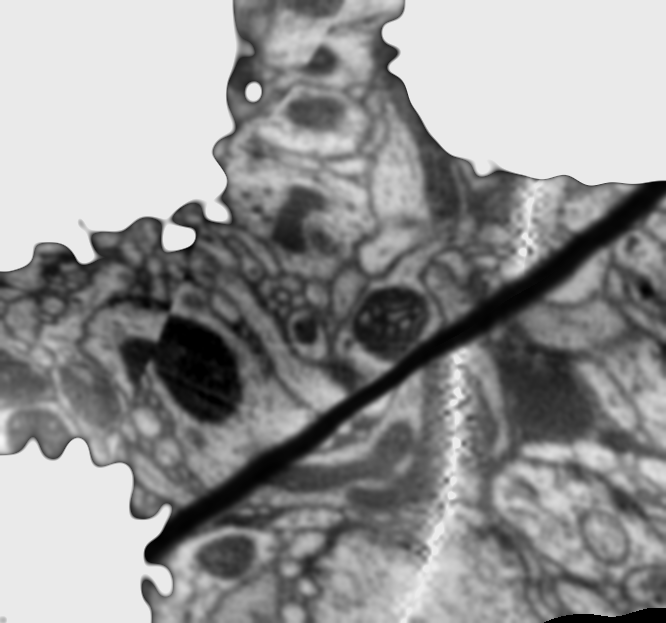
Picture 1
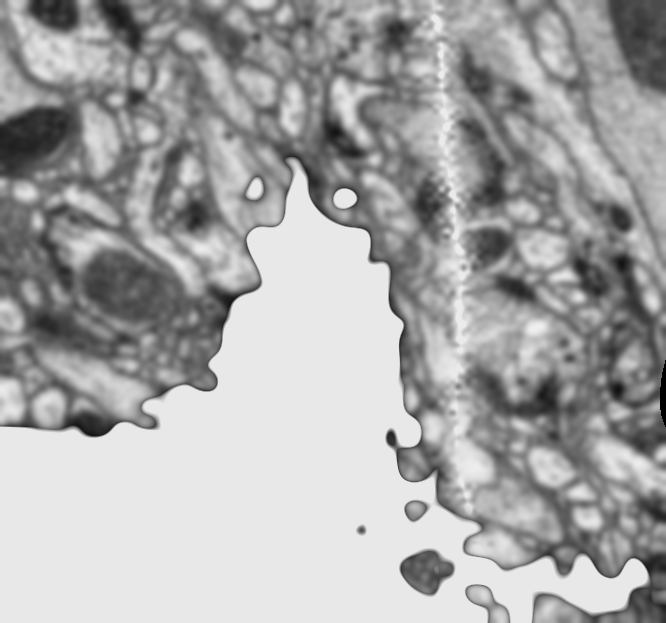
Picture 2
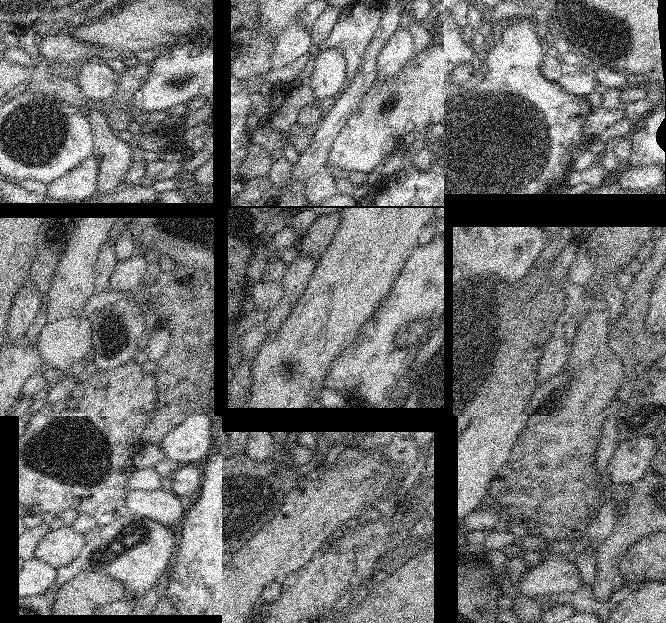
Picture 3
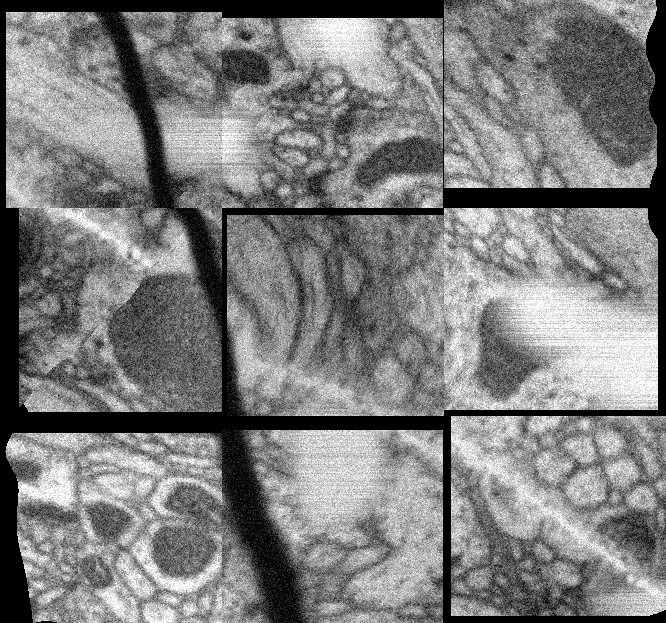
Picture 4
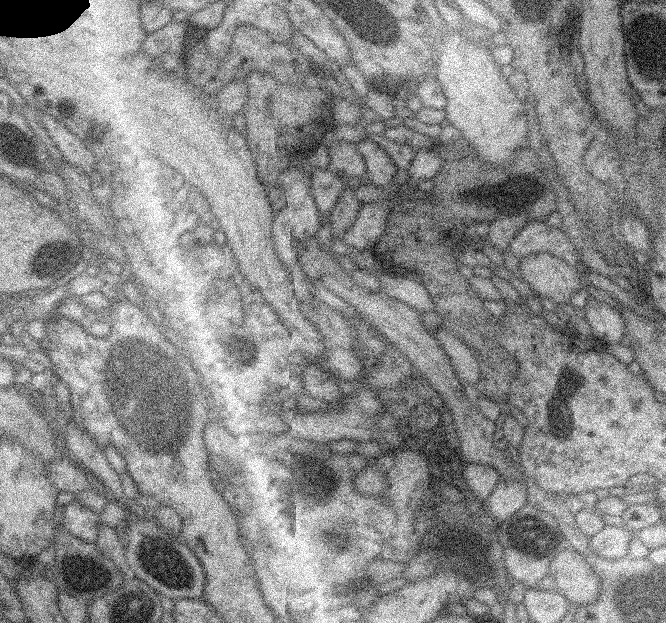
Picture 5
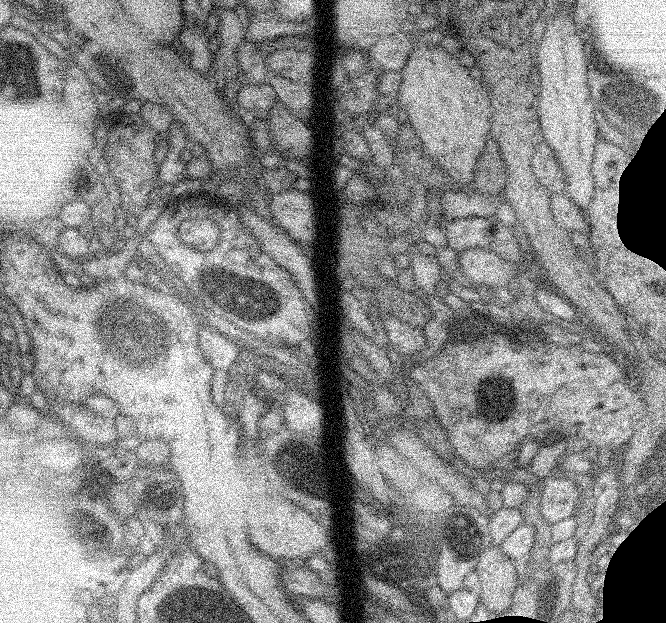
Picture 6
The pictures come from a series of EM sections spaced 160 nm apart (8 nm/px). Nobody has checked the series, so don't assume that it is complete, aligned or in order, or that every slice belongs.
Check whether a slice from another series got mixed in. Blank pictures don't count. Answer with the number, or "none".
1

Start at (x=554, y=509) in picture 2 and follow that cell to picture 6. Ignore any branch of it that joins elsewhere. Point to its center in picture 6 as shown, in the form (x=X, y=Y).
(x=497, y=585)

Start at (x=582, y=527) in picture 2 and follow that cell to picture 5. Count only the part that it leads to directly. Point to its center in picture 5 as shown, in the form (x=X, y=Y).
(x=610, y=542)

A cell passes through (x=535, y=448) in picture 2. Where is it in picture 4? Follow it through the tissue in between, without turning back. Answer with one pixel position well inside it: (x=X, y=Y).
(x=552, y=466)

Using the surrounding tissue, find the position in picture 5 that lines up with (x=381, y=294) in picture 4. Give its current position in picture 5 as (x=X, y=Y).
(x=445, y=328)

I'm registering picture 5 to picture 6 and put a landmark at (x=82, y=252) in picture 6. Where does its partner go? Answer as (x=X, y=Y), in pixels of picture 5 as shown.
(x=110, y=310)

